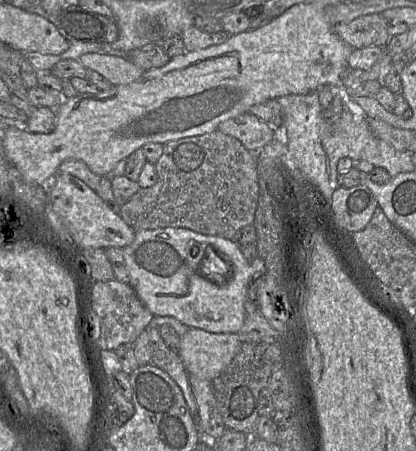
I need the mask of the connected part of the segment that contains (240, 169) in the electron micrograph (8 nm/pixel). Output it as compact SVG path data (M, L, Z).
M216 129L211 133L167 142L163 144L162 155L155 167L157 182L151 187L140 188L120 207L119 215L134 231L187 228L204 235L233 240L239 229L254 223L259 196L256 155L236 138Z

